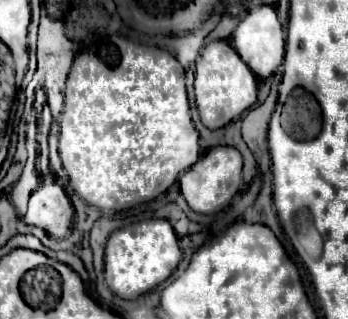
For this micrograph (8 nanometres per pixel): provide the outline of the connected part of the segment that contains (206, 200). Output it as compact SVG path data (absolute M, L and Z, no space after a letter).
M217 146L217 148L211 148L205 156L201 156L197 164L193 164L179 178L181 194L185 196L189 208L199 214L217 214L225 206L229 206L231 198L239 192L239 186L241 186L241 166L243 166L243 158L239 150L231 146Z

